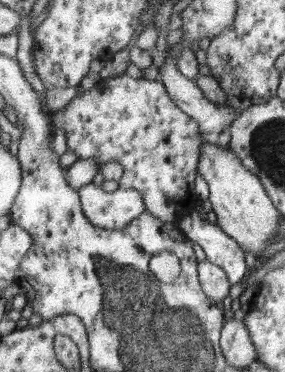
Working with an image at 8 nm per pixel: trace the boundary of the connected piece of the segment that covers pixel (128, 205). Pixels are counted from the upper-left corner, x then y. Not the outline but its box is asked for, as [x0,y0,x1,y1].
[78,183,146,230]

